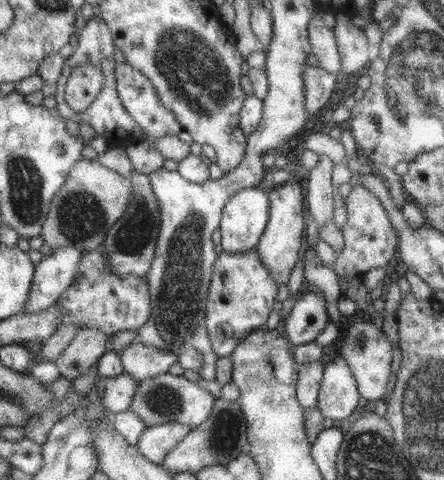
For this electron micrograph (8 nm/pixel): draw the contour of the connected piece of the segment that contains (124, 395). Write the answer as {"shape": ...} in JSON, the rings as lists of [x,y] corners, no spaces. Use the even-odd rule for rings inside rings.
{"shape":[[[127,371],[117,378],[105,378],[99,372],[94,390],[103,395],[107,409],[113,415],[117,415],[133,408],[135,397],[139,394],[139,381]]]}

